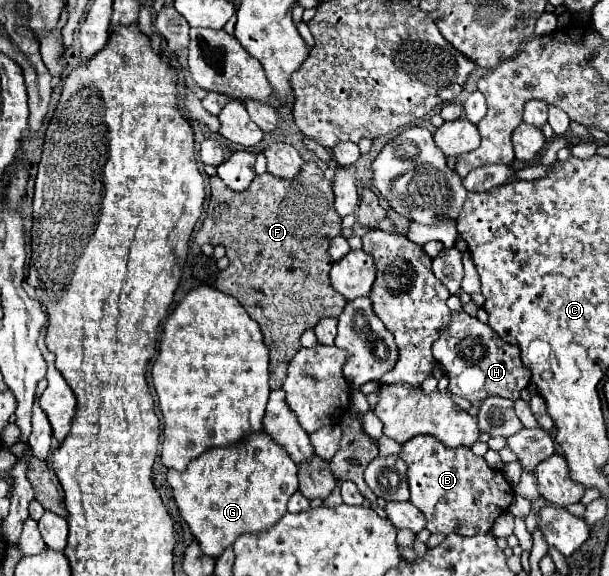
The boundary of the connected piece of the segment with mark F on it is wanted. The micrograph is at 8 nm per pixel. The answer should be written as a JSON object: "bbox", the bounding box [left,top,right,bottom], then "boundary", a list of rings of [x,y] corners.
{"bbox":[195,163,347,389],"boundary":[[[307,163],[305,171],[289,183],[275,179],[269,173],[255,177],[247,191],[233,191],[225,187],[217,177],[211,177],[211,201],[207,207],[207,219],[203,221],[195,243],[223,245],[227,249],[229,267],[219,273],[215,287],[227,295],[237,297],[243,309],[259,323],[269,347],[269,387],[279,389],[287,375],[289,359],[301,349],[299,337],[303,331],[313,329],[323,317],[339,317],[347,299],[333,291],[329,283],[329,269],[333,259],[329,255],[329,243],[341,233],[341,217],[333,207],[333,189],[323,179],[323,171],[315,163]]]}

